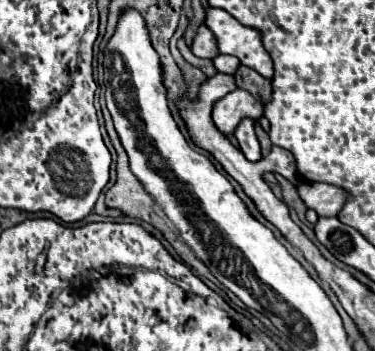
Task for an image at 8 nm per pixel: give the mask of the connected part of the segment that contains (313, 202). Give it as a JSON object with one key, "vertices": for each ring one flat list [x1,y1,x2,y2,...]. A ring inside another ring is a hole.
{"vertices":[[297,183,297,191,299,191,299,197,305,203,305,207,317,211,319,217,335,217,345,203,345,191,331,187,327,183]]}

